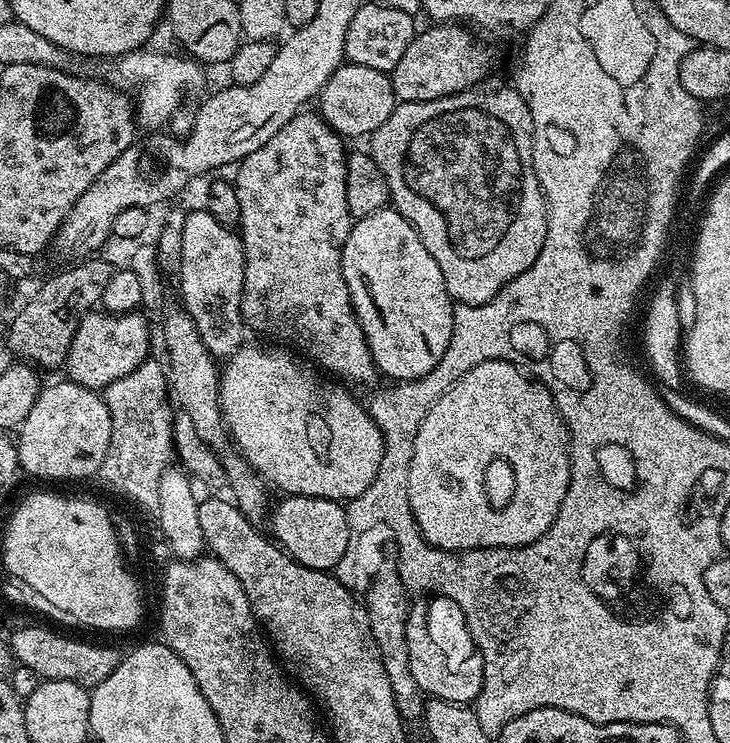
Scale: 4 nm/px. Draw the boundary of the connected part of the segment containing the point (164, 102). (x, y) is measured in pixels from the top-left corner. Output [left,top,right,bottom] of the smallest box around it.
[102,47,205,130]

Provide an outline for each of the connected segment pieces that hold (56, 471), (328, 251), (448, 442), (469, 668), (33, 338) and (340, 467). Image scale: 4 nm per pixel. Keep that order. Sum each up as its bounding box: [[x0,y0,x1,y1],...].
[[14,378,112,480],[234,111,378,386],[409,360,550,552],[406,594,484,705],[6,258,114,369],[220,346,384,502]]

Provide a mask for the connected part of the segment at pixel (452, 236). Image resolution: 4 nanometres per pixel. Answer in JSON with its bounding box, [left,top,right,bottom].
[370,86,548,304]

